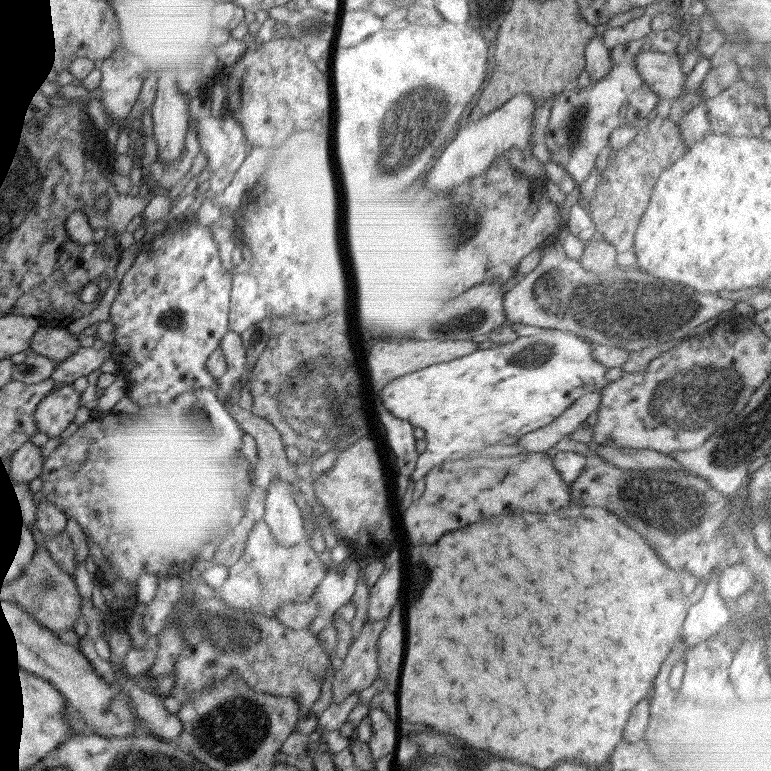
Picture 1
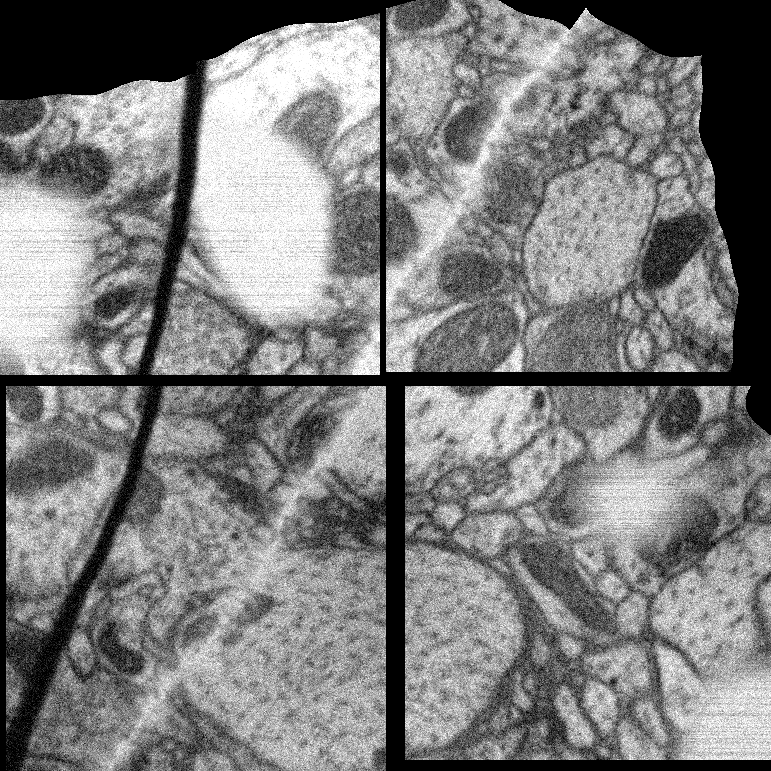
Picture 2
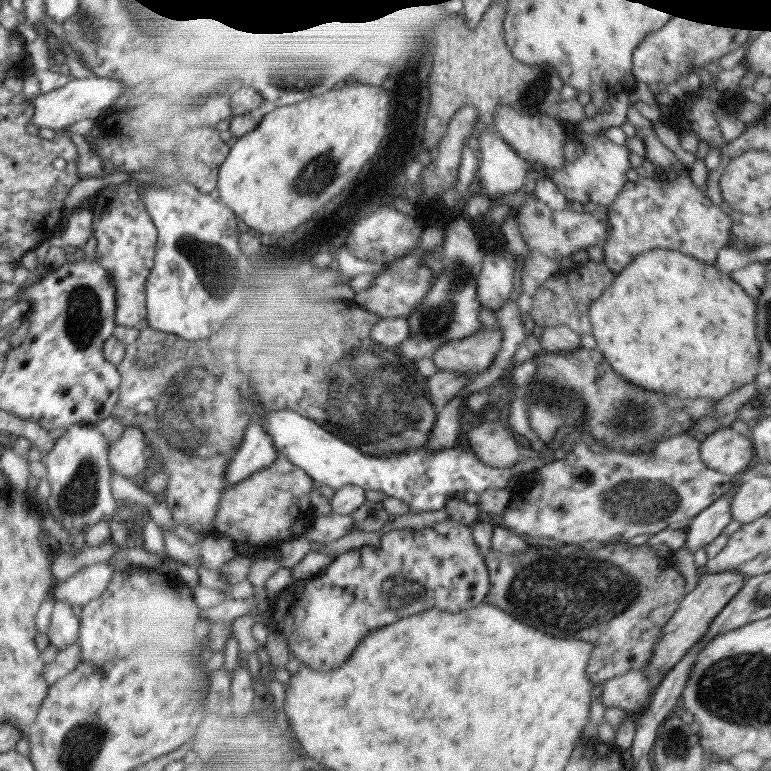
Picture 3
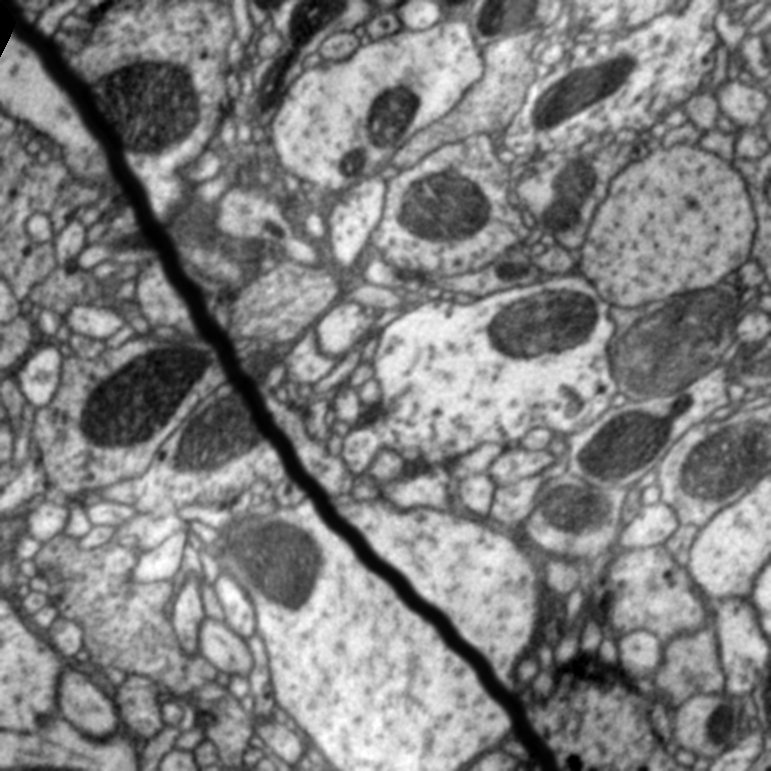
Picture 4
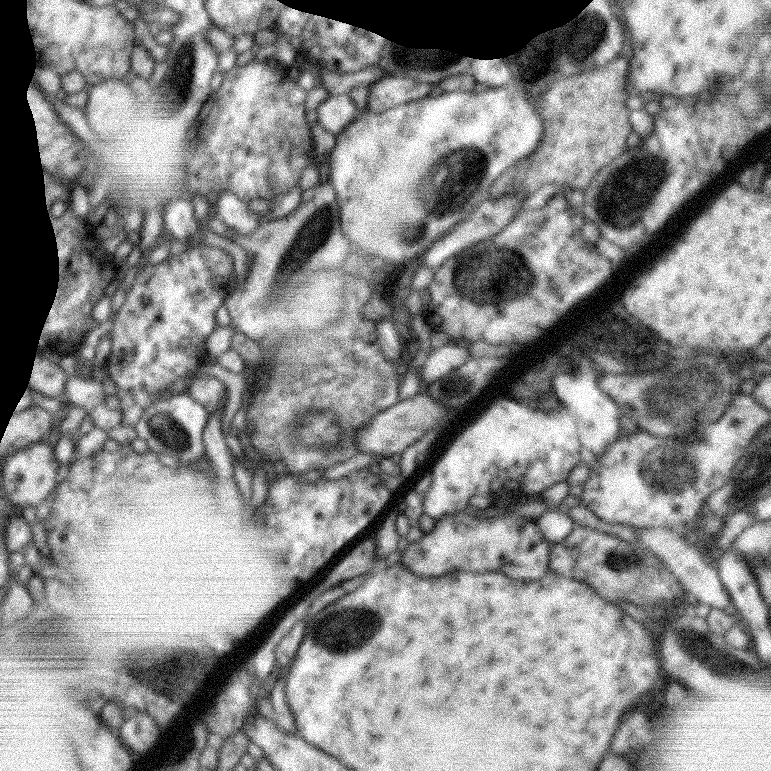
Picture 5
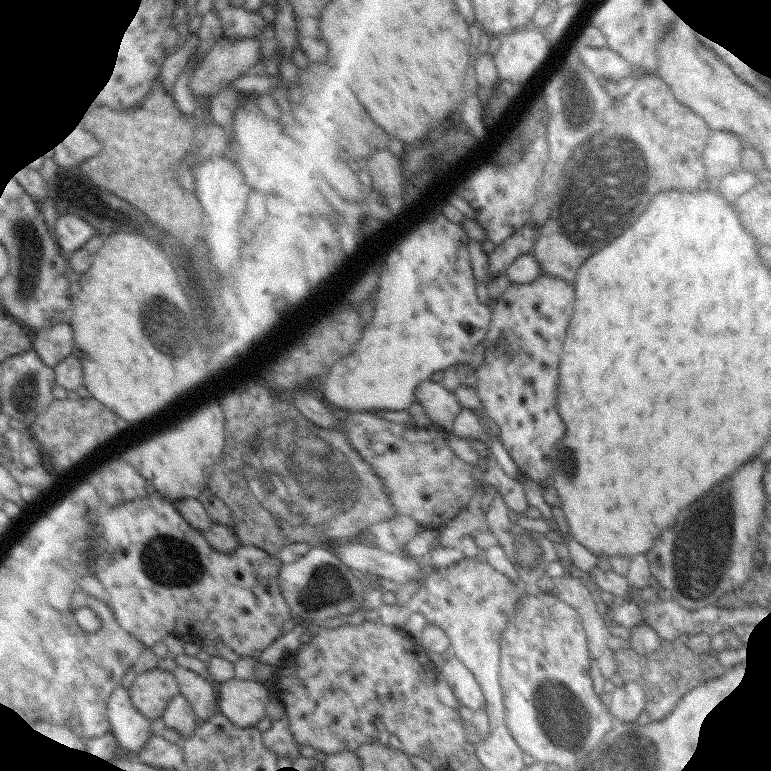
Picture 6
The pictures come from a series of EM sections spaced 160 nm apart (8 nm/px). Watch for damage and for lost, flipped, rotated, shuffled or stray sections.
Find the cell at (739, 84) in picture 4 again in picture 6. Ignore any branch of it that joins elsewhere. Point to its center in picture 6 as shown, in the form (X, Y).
(225, 61)

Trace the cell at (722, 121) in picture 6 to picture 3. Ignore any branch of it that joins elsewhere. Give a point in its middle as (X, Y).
(716, 589)

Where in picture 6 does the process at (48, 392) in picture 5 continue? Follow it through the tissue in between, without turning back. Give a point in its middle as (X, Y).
(151, 691)

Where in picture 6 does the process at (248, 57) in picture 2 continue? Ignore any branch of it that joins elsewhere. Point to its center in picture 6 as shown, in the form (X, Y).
(54, 344)

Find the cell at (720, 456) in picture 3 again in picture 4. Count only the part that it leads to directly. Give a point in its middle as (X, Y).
(755, 327)

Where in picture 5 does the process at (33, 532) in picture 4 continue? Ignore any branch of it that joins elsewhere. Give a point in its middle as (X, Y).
(61, 600)

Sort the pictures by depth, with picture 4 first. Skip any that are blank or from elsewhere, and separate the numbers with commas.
4, 2, 5, 1, 6, 3

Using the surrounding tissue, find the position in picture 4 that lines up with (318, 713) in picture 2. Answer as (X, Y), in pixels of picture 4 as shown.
(406, 716)

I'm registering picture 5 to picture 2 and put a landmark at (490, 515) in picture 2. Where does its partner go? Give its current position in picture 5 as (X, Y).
(589, 537)

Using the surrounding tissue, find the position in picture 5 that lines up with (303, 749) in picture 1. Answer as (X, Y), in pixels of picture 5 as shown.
(223, 759)

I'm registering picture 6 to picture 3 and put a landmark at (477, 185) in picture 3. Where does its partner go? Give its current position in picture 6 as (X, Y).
(230, 187)

